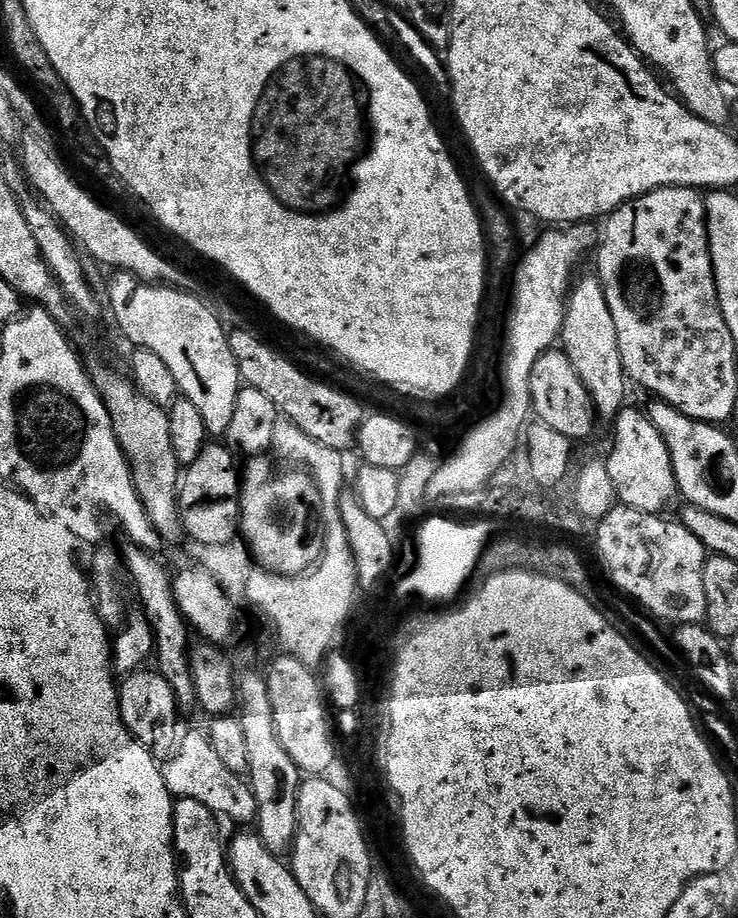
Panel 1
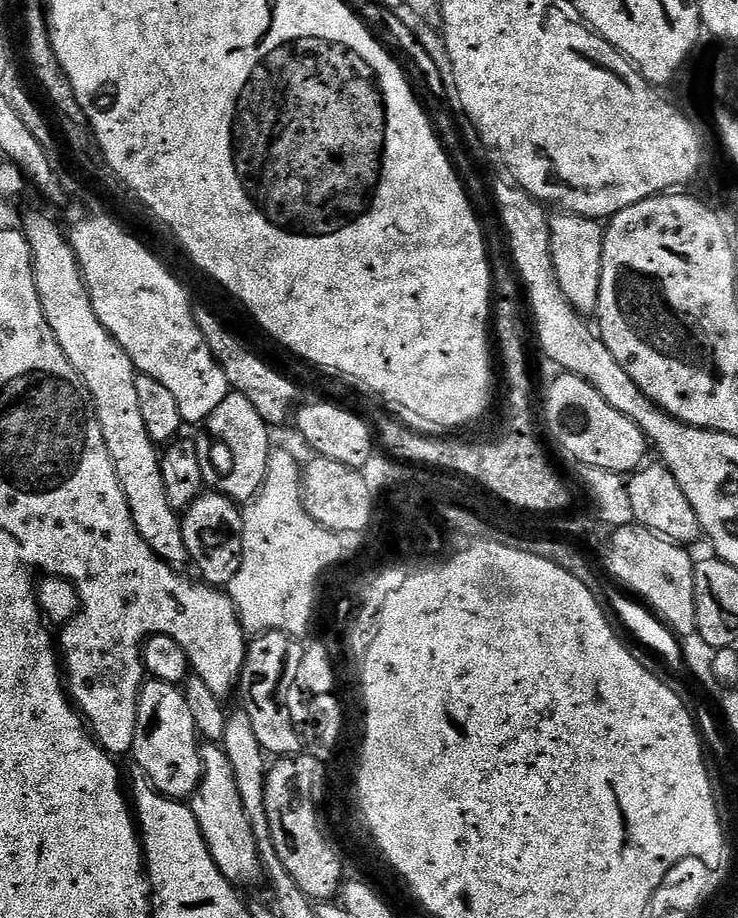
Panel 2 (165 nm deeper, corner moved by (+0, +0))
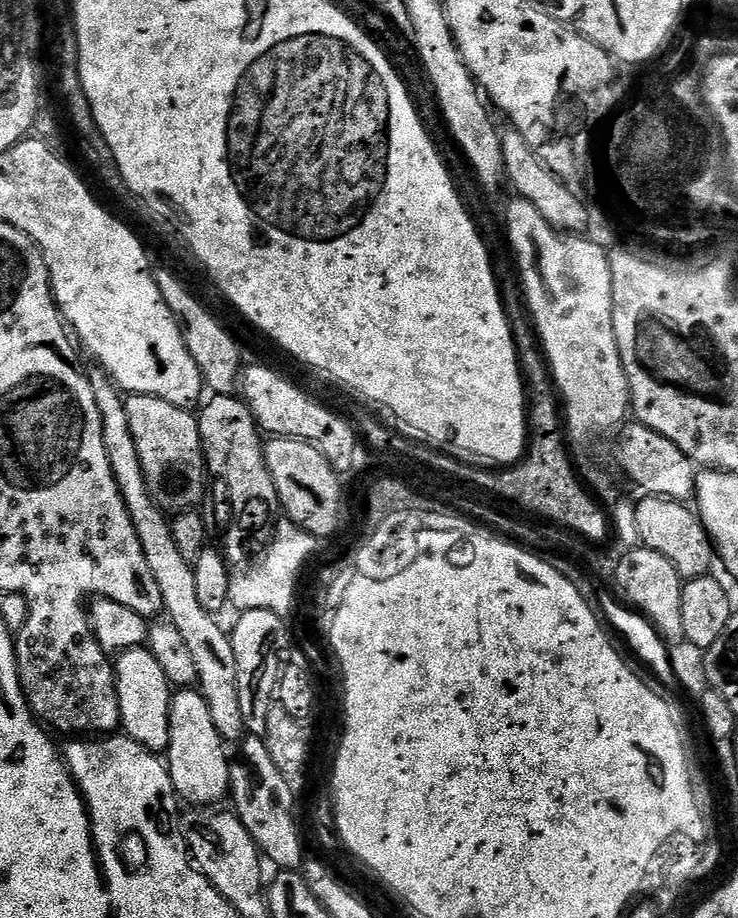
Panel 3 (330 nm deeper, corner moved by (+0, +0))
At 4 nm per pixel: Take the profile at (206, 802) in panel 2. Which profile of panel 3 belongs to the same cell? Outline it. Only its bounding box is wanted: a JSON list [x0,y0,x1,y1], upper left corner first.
[166,687,232,806]

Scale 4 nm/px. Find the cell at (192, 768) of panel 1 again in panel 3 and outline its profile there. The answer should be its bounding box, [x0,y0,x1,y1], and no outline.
[114,646,174,753]

